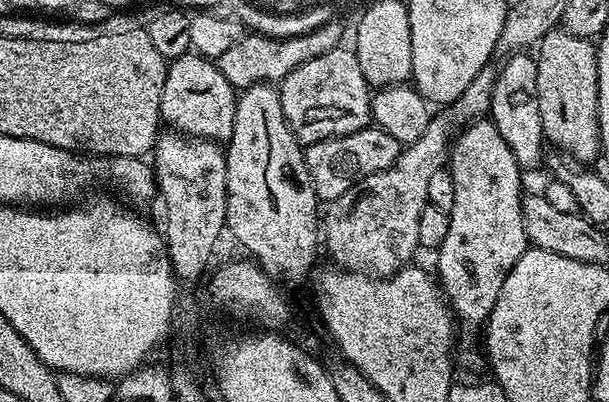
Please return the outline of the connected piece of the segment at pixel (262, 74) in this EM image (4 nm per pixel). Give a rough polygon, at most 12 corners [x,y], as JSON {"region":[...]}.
{"region":[[336,19],[294,38],[248,31],[215,63],[237,91],[341,44]]}

